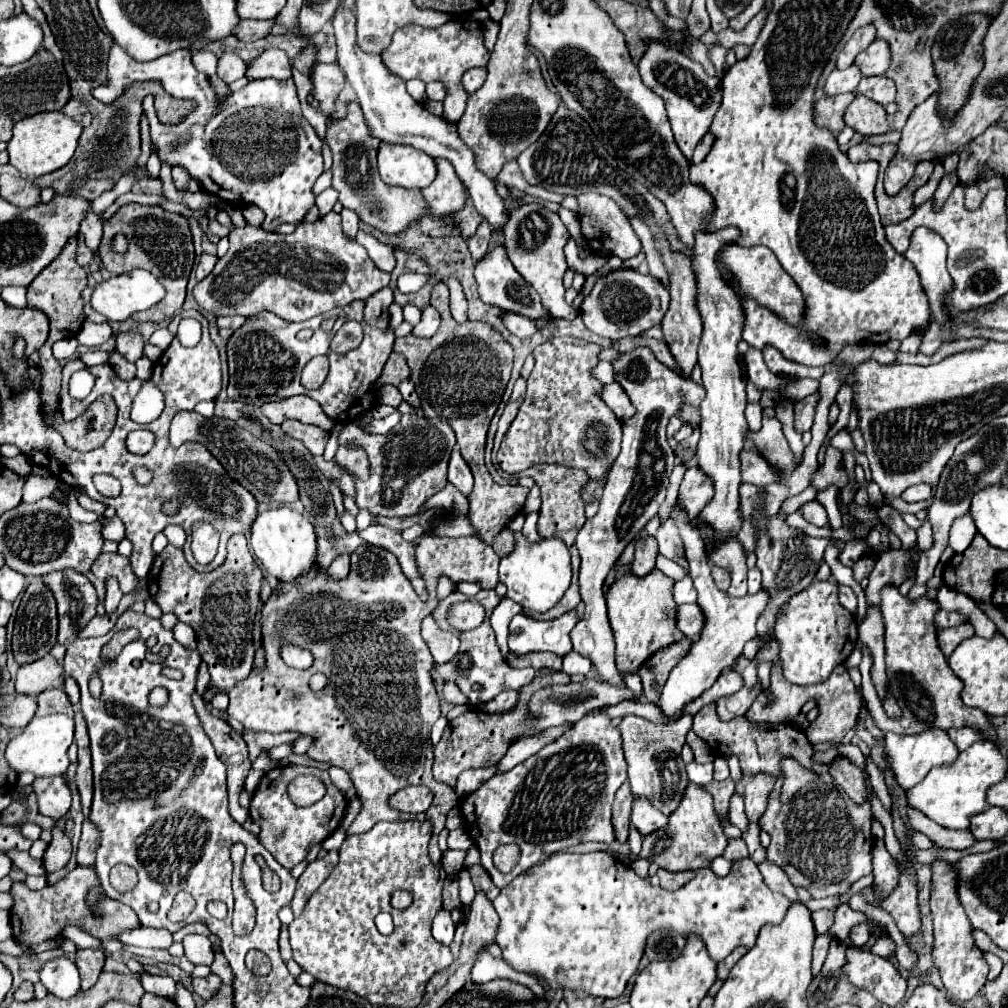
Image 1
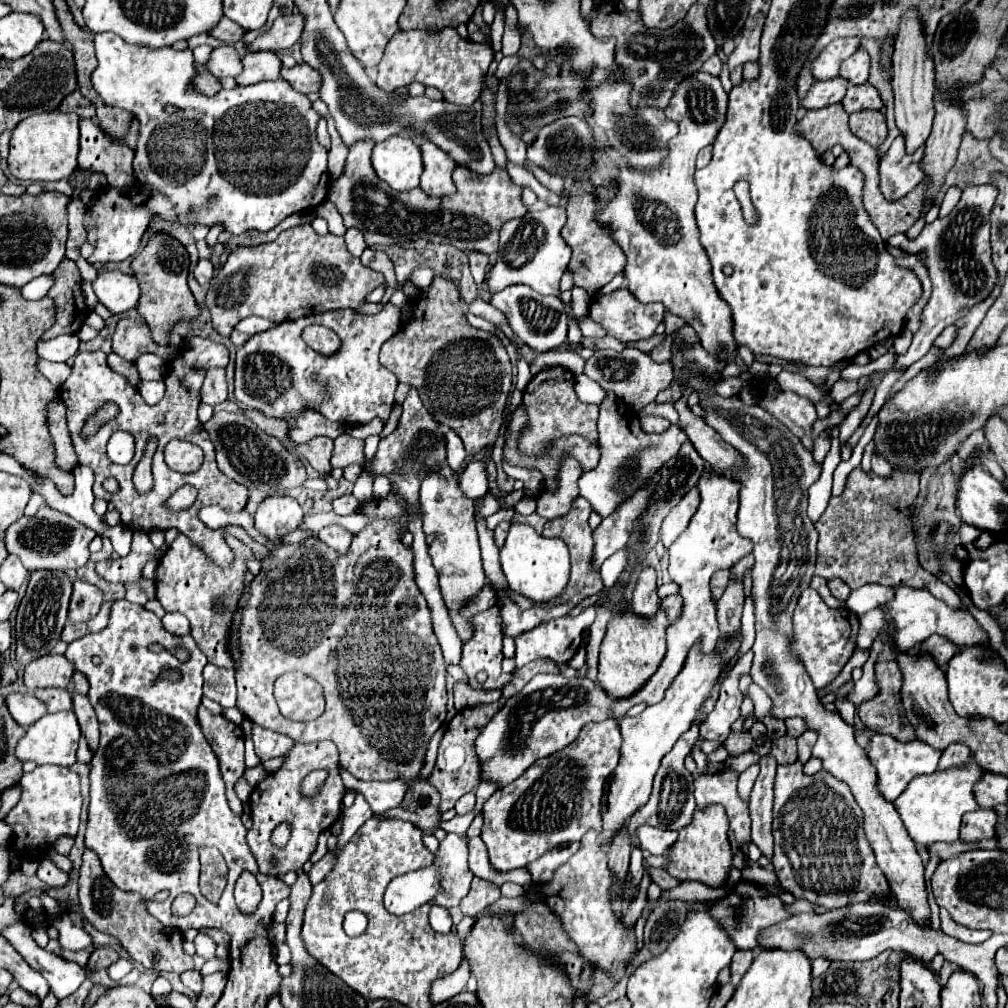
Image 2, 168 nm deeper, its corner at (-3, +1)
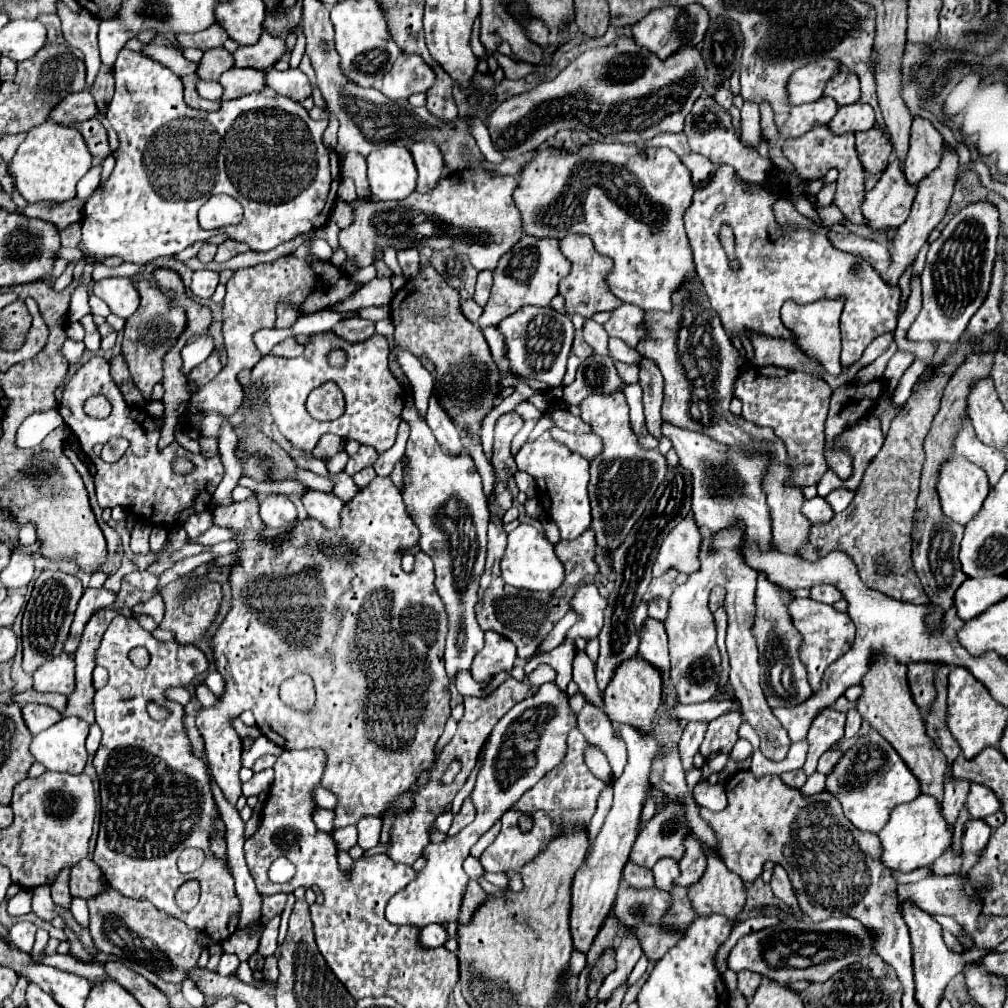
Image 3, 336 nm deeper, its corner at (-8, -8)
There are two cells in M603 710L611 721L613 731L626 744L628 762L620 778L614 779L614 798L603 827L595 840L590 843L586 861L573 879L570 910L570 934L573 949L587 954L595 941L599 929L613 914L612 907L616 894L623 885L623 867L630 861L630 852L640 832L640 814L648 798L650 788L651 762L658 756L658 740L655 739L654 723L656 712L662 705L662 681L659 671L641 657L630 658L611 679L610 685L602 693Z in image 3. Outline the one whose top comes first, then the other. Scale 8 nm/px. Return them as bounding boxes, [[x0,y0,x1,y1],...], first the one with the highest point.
[[602,657,662,734],[570,725,658,954]]

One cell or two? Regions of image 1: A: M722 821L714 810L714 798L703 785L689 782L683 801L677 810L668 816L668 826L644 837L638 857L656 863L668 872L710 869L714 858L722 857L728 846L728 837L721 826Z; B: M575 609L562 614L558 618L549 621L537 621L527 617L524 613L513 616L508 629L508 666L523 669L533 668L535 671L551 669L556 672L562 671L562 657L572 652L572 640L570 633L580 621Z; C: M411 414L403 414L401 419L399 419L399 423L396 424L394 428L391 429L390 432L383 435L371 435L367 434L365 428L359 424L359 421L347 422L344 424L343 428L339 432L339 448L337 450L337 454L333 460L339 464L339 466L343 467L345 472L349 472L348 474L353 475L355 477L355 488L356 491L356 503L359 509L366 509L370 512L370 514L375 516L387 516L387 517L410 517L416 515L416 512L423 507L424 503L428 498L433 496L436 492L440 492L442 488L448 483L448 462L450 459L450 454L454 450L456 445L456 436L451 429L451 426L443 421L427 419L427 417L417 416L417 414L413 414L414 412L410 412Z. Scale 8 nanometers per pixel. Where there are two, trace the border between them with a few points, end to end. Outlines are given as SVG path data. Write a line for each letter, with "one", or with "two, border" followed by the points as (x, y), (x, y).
A: one
B: two, border (510, 653), (522, 656), (531, 651), (547, 651), (561, 657)
C: two, border (340, 445), (354, 444), (366, 453), (368, 476), (365, 479), (355, 477)

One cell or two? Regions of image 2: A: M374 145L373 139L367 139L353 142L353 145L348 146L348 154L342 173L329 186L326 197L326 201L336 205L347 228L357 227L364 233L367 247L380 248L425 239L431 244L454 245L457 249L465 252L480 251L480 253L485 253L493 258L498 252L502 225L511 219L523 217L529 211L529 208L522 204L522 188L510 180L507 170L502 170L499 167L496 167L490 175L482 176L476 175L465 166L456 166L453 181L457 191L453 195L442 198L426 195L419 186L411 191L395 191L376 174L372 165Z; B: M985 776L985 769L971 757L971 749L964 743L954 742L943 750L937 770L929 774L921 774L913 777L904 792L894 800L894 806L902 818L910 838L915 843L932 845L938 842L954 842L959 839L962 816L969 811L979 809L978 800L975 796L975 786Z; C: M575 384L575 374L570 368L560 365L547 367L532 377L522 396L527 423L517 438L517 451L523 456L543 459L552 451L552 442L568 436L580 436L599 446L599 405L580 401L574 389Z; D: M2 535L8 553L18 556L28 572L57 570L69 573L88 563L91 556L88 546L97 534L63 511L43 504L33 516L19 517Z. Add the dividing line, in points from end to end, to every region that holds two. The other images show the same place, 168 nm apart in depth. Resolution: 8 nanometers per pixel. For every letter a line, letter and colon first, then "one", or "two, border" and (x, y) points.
A: one
B: two, border (970, 757), (959, 764), (937, 770)
C: one
D: one

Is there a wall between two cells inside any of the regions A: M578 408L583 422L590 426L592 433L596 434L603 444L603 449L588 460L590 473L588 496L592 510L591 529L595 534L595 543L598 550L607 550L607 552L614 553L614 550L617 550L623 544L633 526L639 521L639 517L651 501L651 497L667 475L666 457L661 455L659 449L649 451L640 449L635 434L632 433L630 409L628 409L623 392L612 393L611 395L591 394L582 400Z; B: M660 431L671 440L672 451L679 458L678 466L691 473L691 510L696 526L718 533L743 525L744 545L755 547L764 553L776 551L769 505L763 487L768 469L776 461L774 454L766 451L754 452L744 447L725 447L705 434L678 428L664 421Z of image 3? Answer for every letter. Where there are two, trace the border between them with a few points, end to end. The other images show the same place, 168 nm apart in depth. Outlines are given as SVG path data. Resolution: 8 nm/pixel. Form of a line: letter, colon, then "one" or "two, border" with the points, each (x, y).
A: one
B: one

